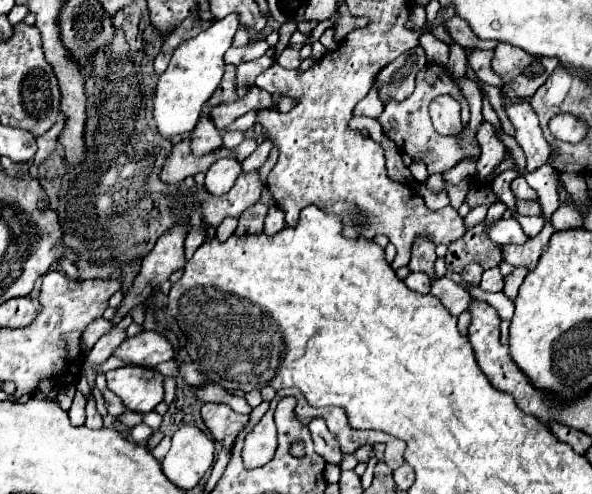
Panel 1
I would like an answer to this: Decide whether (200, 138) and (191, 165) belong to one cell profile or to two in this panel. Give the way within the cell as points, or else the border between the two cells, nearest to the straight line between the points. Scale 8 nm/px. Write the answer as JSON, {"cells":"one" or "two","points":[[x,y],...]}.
{"cells":"two","points":[[188,137],[189,145],[191,145],[192,152],[197,157],[210,153],[212,152],[212,150],[215,150],[216,148],[220,149],[223,145]]}

